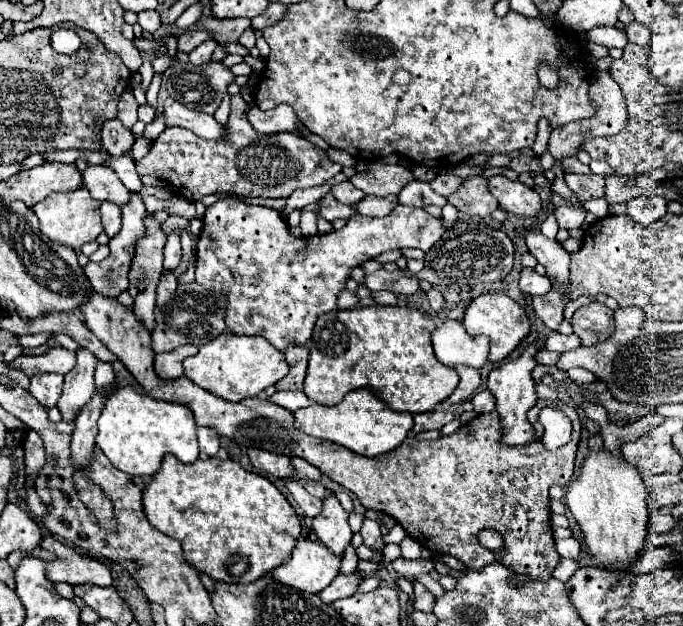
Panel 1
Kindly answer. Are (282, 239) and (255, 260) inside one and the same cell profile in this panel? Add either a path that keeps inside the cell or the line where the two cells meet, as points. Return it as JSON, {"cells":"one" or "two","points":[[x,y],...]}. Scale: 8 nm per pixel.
{"cells":"one","points":[[281,244]]}

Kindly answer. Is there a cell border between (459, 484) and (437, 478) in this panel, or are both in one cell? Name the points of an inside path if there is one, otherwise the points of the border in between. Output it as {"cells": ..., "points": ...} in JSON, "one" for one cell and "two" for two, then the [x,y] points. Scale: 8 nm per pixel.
{"cells":"one","points":[[447,481]]}

